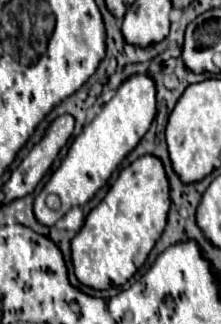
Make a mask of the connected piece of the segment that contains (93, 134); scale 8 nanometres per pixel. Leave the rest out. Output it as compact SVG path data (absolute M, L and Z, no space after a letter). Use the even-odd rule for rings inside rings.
M134 74L128 80L124 80L122 86L116 90L114 98L102 106L100 114L82 130L82 136L78 136L72 142L68 156L62 160L60 168L50 176L40 196L36 196L34 200L36 220L42 222L44 226L54 226L72 206L86 204L104 186L104 182L108 182L108 178L124 160L124 156L148 132L154 116L156 116L156 82L152 82L148 74ZM48 194L56 194L60 198L62 202L60 210L50 210L46 206Z

